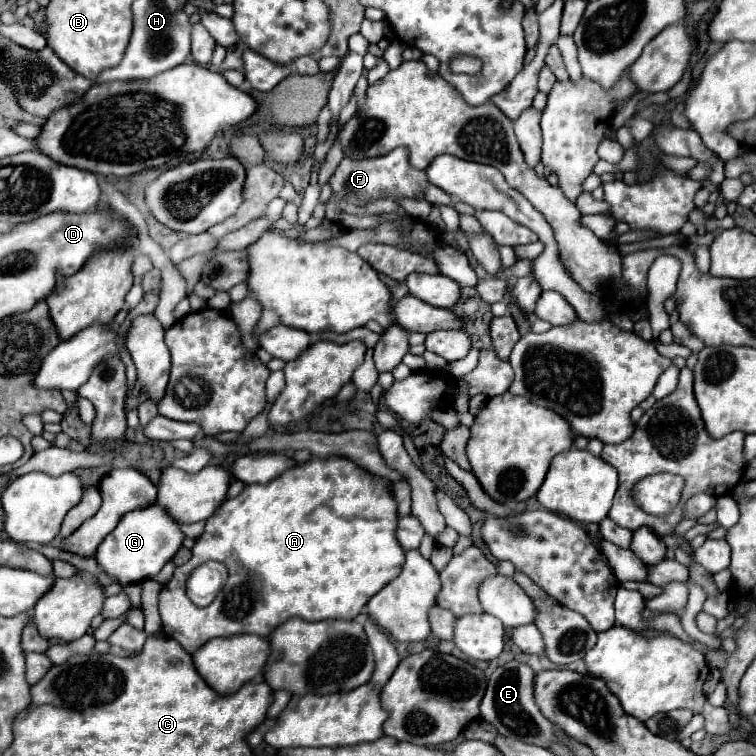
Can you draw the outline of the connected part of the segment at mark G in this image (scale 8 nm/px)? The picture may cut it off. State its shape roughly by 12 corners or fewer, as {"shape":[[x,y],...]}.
{"shape":[[169,511],[123,515],[95,557],[121,585],[153,579],[183,545]]}

